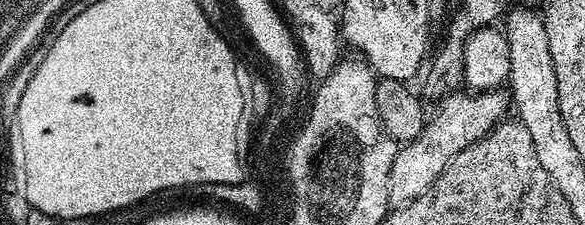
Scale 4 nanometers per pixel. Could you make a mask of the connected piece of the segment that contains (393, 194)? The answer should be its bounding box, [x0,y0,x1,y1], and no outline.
[389,89,511,207]

